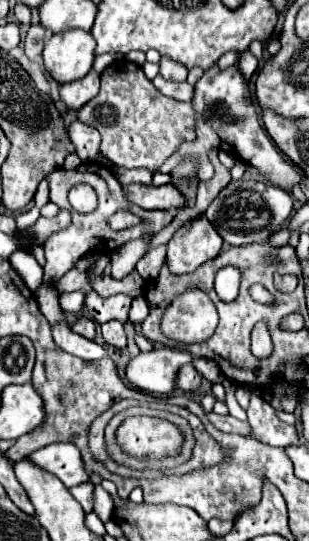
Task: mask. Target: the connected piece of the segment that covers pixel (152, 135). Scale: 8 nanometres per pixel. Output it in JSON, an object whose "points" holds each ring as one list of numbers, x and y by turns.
{"points":[[114,61,104,69,100,81,100,93,80,107,76,117,100,131,100,153,114,165,144,167,154,173,182,141,196,139,192,105,164,97,136,63]]}

